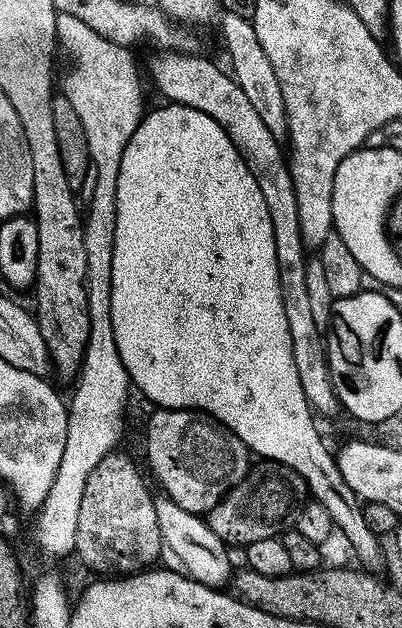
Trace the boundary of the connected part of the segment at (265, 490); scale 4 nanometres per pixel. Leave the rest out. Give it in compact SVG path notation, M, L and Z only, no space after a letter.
M272 477L269 481L256 481L253 485L247 485L229 489L228 496L206 514L210 531L214 531L214 535L218 535L225 546L246 547L250 543L258 543L258 539L275 537L281 532L285 524L283 521L288 517L288 489L278 478Z

